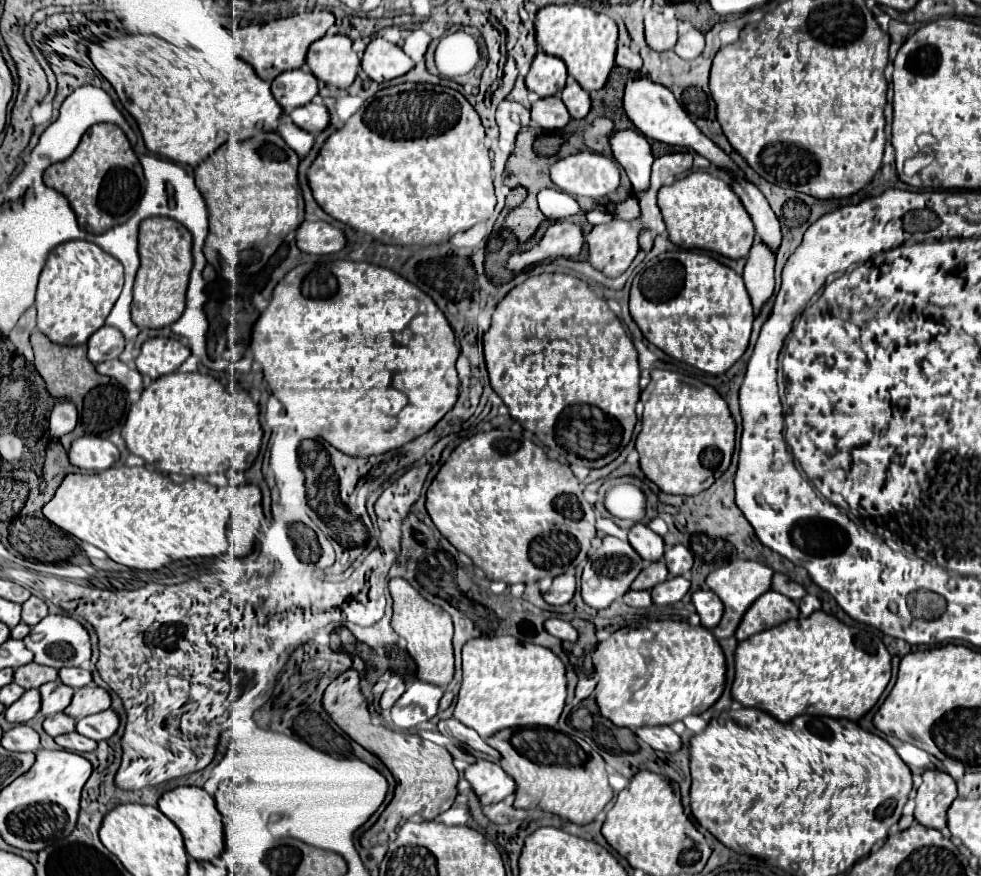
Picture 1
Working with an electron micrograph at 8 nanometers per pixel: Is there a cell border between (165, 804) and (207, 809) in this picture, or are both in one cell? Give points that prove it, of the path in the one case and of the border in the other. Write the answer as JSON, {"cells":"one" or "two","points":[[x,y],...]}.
{"cells":"one","points":[[186,810]]}

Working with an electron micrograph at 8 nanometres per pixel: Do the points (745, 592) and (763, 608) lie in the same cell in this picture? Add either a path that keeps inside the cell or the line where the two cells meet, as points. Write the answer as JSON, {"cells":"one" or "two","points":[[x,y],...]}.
{"cells":"two","points":[[734,636],[735,630],[745,612],[759,599],[759,596],[762,596],[771,589]]}

